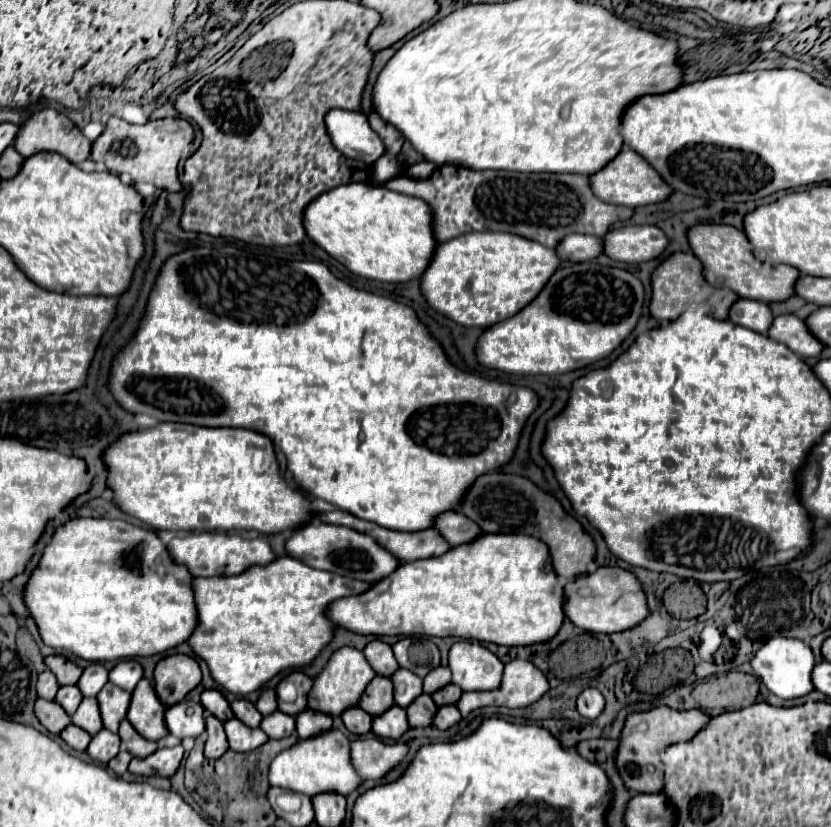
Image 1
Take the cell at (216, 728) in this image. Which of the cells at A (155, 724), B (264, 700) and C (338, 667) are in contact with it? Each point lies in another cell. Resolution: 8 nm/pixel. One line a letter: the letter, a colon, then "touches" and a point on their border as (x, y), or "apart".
A: apart
B: apart
C: apart

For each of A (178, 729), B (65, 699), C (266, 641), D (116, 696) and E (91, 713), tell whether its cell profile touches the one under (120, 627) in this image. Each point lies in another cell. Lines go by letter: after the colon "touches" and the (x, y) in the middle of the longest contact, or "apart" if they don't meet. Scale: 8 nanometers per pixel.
A: apart
B: apart
C: touches (193, 608)
D: apart
E: apart

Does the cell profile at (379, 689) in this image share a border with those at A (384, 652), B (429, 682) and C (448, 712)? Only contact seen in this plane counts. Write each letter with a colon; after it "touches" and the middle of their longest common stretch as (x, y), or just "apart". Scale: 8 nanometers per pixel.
A: touches (382, 675)
B: apart
C: apart

